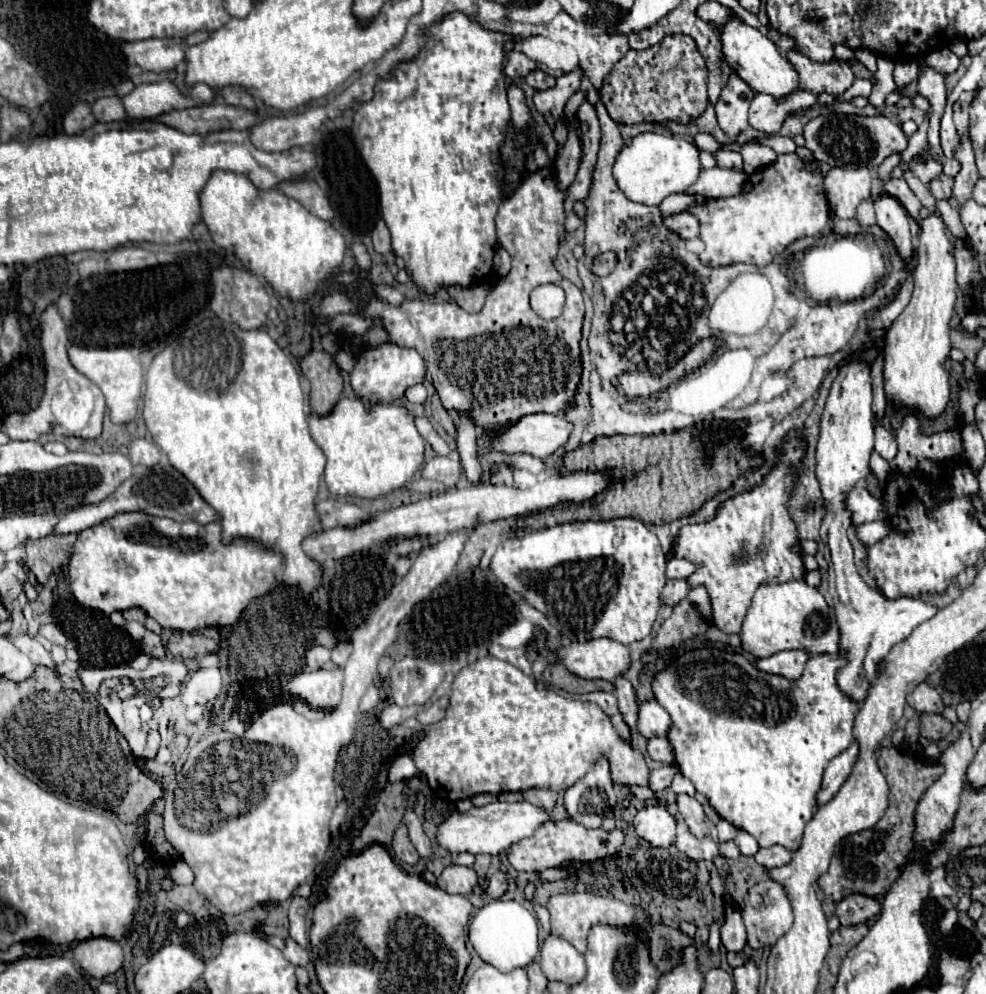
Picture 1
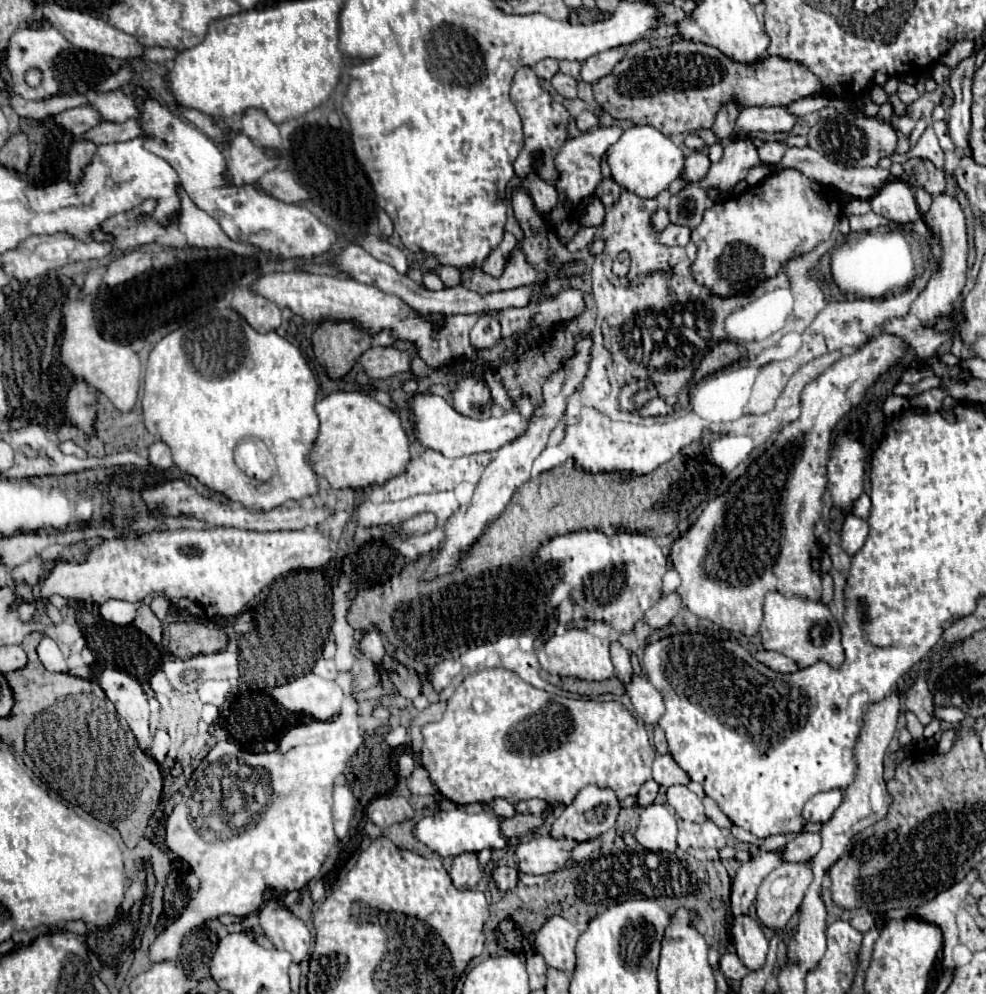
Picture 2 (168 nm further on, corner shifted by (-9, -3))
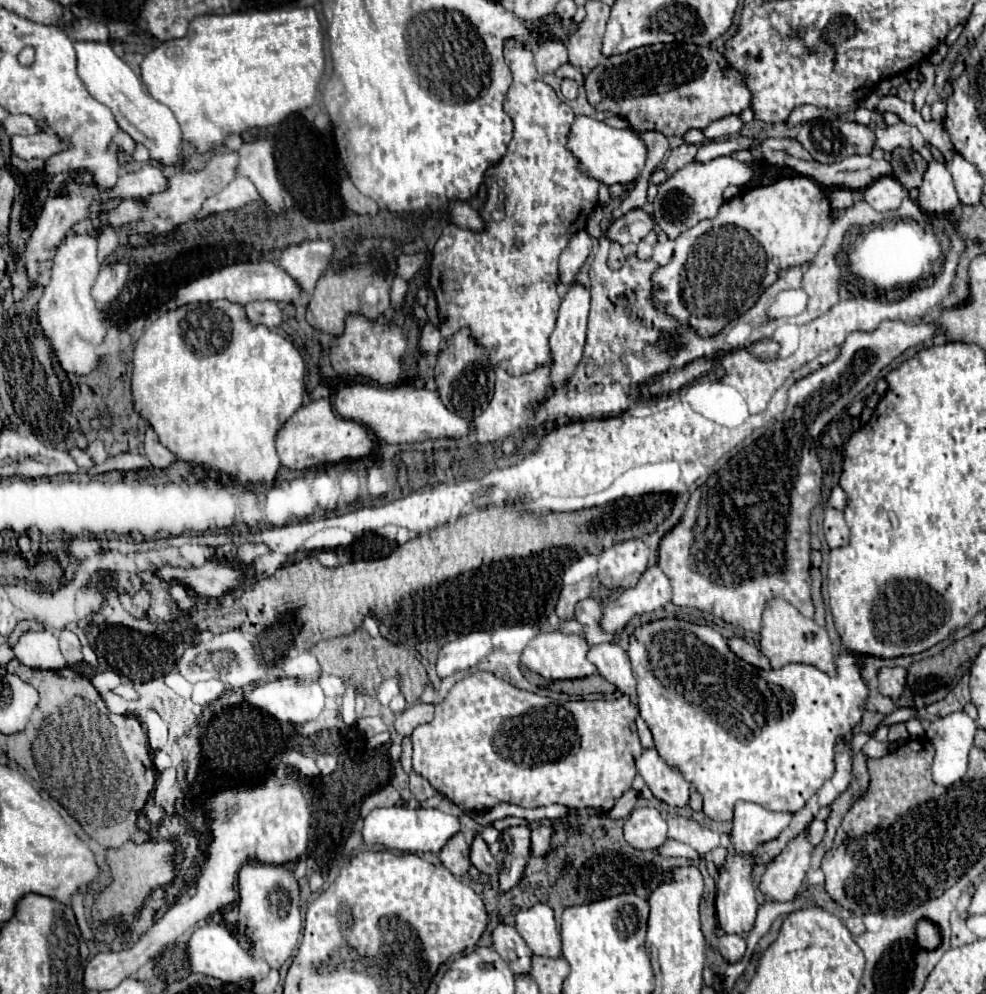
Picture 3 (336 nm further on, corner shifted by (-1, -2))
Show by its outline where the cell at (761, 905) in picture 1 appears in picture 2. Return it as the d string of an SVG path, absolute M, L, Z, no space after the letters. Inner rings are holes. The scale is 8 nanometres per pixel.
M785 861L783 865L779 865L777 869L773 869L765 881L761 883L759 891L757 891L757 901L755 901L755 909L757 909L757 917L763 925L769 925L771 929L779 931L785 927L785 923L791 919L791 915L799 909L809 883L813 881L813 873L811 873L811 861L799 861L799 863L791 863Z

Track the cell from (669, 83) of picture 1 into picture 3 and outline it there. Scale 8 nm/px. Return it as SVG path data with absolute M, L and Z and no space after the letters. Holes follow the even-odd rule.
M677 42L643 46L619 56L605 58L601 64L597 64L597 68L593 68L587 74L585 92L587 92L589 104L595 110L613 112L625 118L629 126L641 134L647 130L657 130L667 138L683 136L691 128L705 130L715 120L721 120L729 114L741 114L753 102L753 92L745 84L745 74L733 68L721 52L709 46L677 44Z

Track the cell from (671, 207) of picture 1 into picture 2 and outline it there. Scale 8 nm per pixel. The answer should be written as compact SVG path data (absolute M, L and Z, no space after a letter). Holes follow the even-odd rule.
M657 209L657 211L653 213L653 217L651 217L651 225L653 225L653 231L655 231L655 233L661 233L661 231L663 231L663 229L669 225L667 211Z

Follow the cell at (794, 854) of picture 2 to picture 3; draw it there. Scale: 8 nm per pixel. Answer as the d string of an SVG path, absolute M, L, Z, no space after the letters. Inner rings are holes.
M813 820L811 826L809 826L809 830L807 830L807 840L809 840L813 846L817 846L817 844L823 840L823 834L825 834L825 822Z

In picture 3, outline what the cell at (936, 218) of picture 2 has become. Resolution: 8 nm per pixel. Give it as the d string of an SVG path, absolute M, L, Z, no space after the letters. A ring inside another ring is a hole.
M933 160L923 176L923 184L919 188L919 206L927 214L935 216L947 216L953 214L955 208L959 208L959 196L953 188L951 176L945 168L945 164Z

